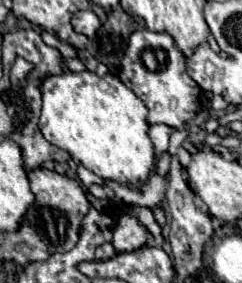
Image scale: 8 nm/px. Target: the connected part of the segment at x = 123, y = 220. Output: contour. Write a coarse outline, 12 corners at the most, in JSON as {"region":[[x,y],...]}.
{"region":[[120,215],[114,249],[134,251],[146,243],[146,229],[130,215]]}

